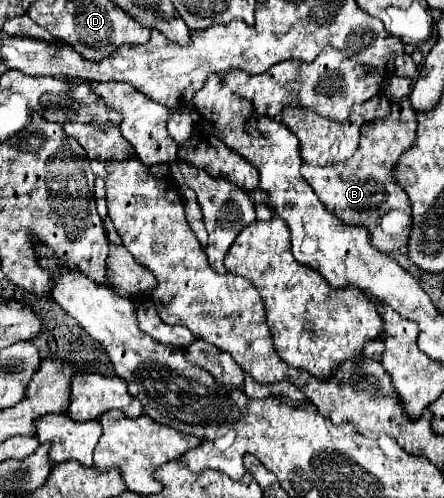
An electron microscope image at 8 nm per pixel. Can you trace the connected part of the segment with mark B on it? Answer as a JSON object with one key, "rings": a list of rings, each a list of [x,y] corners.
{"rings":[[[408,96],[392,104],[388,118],[380,118],[362,126],[362,138],[358,152],[346,160],[332,166],[302,166],[302,176],[318,194],[320,202],[344,224],[364,226],[370,232],[372,244],[382,252],[400,250],[408,242],[410,234],[410,200],[406,192],[396,184],[392,176],[392,166],[398,162],[400,154],[414,144],[416,132],[416,112],[412,112]]]}

